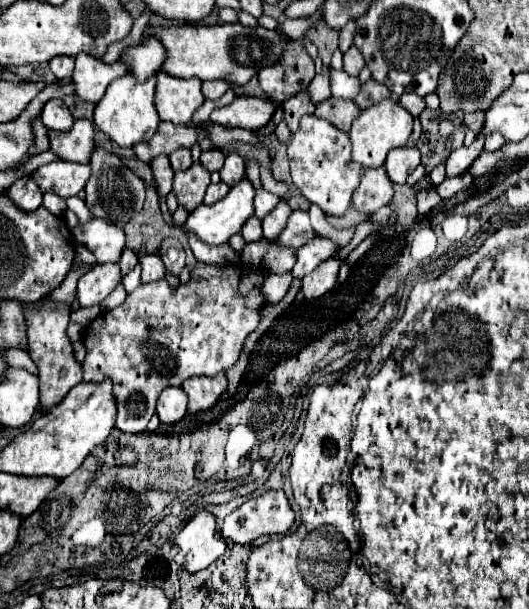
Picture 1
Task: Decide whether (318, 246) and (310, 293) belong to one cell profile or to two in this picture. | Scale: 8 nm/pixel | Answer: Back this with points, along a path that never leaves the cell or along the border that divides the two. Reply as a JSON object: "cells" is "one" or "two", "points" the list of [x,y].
{"cells":"two","points":[[301,280],[321,263],[335,258]]}

